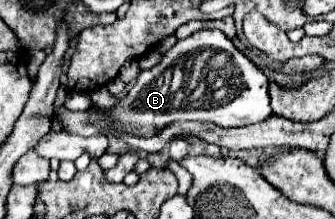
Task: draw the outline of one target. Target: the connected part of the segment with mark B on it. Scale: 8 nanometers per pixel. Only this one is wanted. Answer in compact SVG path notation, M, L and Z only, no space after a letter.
M201 29L195 31L187 39L179 39L167 53L163 53L161 61L141 71L137 77L137 83L131 87L131 91L121 97L113 107L99 109L93 107L89 111L69 111L65 105L61 105L49 121L57 121L61 125L61 131L69 135L81 135L81 137L93 137L93 135L107 135L113 131L115 135L129 135L129 137L151 137L157 135L161 129L165 129L169 123L175 121L207 121L215 123L219 127L243 127L253 125L263 119L267 119L273 109L269 105L269 81L263 75L261 69L257 69L219 29Z

